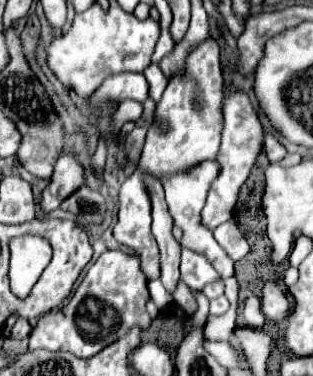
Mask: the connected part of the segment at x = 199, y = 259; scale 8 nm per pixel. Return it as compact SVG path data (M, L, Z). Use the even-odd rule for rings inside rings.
M182 249L180 273L182 273L182 281L190 289L198 289L198 291L202 291L208 283L220 281L220 275L214 271L214 267L208 261L204 261L202 255L190 249Z

